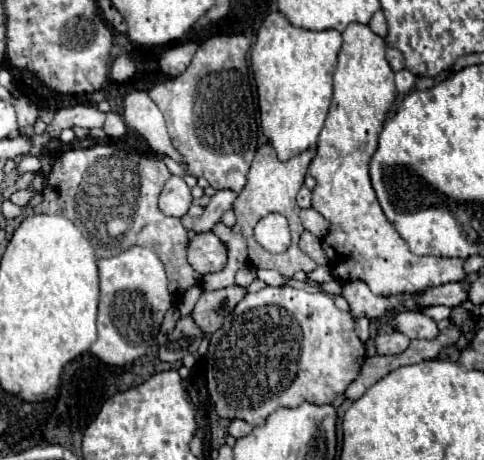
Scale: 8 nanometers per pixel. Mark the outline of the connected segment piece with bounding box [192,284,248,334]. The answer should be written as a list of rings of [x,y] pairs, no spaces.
[[[228,286],[214,292],[202,292],[200,300],[196,302],[192,314],[196,318],[196,324],[206,332],[212,334],[220,328],[220,324],[232,314],[236,304],[248,294],[248,288],[244,286]]]

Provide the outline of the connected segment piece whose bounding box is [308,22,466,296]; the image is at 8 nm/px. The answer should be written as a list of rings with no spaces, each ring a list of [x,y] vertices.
[[[352,22],[342,38],[344,44],[334,72],[334,98],[318,138],[316,156],[308,168],[308,174],[318,182],[312,190],[312,208],[332,224],[328,236],[322,238],[332,276],[342,284],[364,280],[378,296],[420,292],[430,286],[458,282],[466,276],[464,260],[412,254],[376,200],[368,164],[378,146],[384,116],[396,100],[394,72],[384,58],[384,38],[374,34],[370,26]]]

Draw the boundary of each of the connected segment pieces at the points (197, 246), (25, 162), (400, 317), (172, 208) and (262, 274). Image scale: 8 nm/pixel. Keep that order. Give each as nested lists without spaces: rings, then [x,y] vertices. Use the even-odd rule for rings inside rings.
[[[214,232],[196,234],[188,246],[188,262],[202,276],[220,272],[226,266],[226,260],[228,260],[228,250]]]
[[[26,154],[20,164],[18,164],[18,172],[24,174],[24,172],[40,172],[40,160],[36,156],[30,156]]]
[[[400,310],[390,316],[388,324],[394,330],[406,334],[408,338],[428,338],[430,340],[438,334],[436,322],[420,310]]]
[[[170,176],[168,182],[164,184],[158,206],[166,216],[182,218],[184,214],[188,214],[188,208],[192,206],[192,200],[194,198],[192,198],[192,192],[190,192],[188,184],[180,176]]]
[[[258,268],[256,272],[258,272],[258,278],[264,280],[268,286],[280,286],[280,284],[286,282],[286,278],[282,278],[282,274],[276,272],[276,270],[262,270],[262,268]]]

